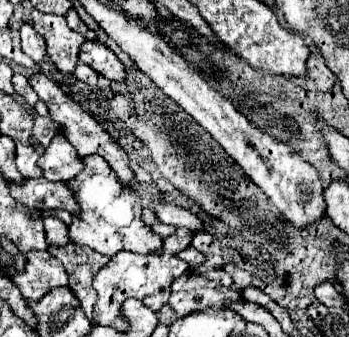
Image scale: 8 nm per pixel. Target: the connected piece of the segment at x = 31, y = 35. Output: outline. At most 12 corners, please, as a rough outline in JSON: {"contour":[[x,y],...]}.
{"contour":[[29,21],[21,27],[21,45],[35,63],[43,61],[45,41]]}

